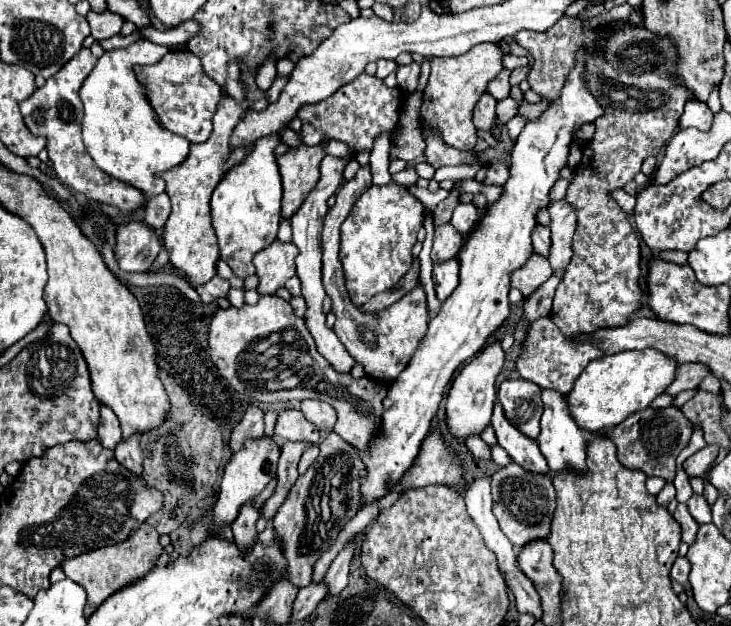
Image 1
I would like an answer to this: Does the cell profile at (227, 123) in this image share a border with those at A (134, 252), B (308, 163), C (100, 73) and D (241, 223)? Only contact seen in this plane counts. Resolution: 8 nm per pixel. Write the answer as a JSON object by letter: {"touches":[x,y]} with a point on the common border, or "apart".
{"A":{"touches":[161,240]},"B":"apart","C":{"touches":[173,167]},"D":{"touches":[210,205]}}

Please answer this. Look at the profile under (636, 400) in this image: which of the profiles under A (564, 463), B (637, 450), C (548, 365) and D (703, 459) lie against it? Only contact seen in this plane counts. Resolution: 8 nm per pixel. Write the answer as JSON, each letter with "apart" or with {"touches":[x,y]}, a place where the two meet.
{"A":{"touches":[573,418]},"B":{"touches":[625,419]},"C":{"touches":[581,373]},"D":"apart"}

